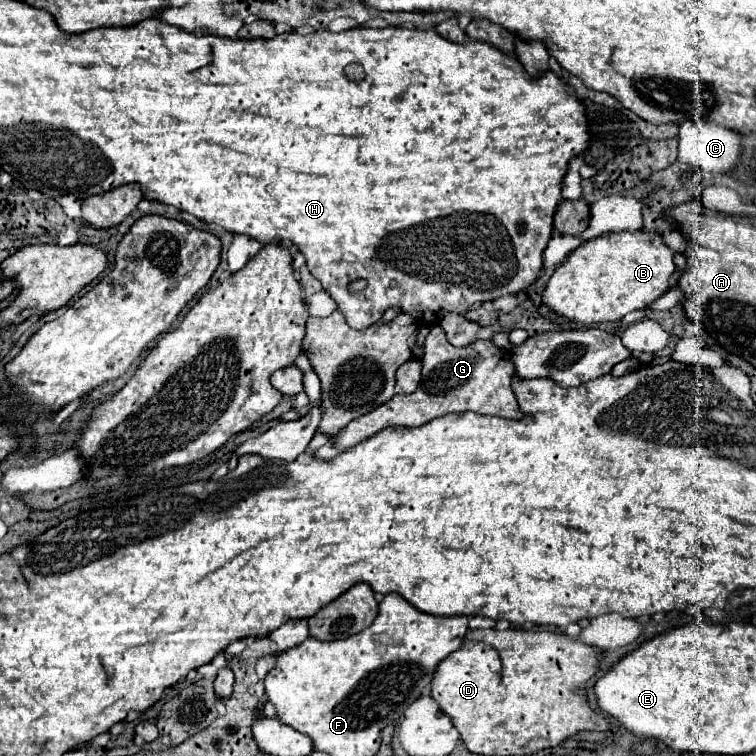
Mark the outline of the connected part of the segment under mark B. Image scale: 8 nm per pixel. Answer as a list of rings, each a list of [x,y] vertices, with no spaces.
[[[621,231],[621,233],[607,233],[597,239],[591,239],[579,245],[567,261],[553,273],[545,291],[543,303],[553,309],[555,313],[575,321],[575,323],[603,323],[603,321],[621,321],[627,313],[635,309],[645,309],[661,295],[667,293],[671,275],[675,273],[673,263],[675,251],[663,243],[661,233],[647,233],[647,231]]]

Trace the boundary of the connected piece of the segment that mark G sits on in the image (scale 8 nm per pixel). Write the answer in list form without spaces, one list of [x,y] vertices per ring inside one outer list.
[[[441,325],[431,327],[423,347],[425,347],[425,355],[421,359],[423,375],[417,391],[411,395],[395,395],[383,407],[377,407],[375,411],[363,415],[363,419],[355,419],[355,423],[349,423],[333,439],[333,443],[341,451],[347,451],[349,447],[369,439],[371,435],[379,433],[385,427],[421,427],[431,419],[443,417],[449,413],[475,411],[475,413],[483,413],[483,415],[489,413],[505,419],[523,419],[523,413],[519,413],[519,405],[511,389],[515,365],[505,349],[499,349],[491,339],[473,341],[471,345],[461,349],[453,347],[447,341]]]

